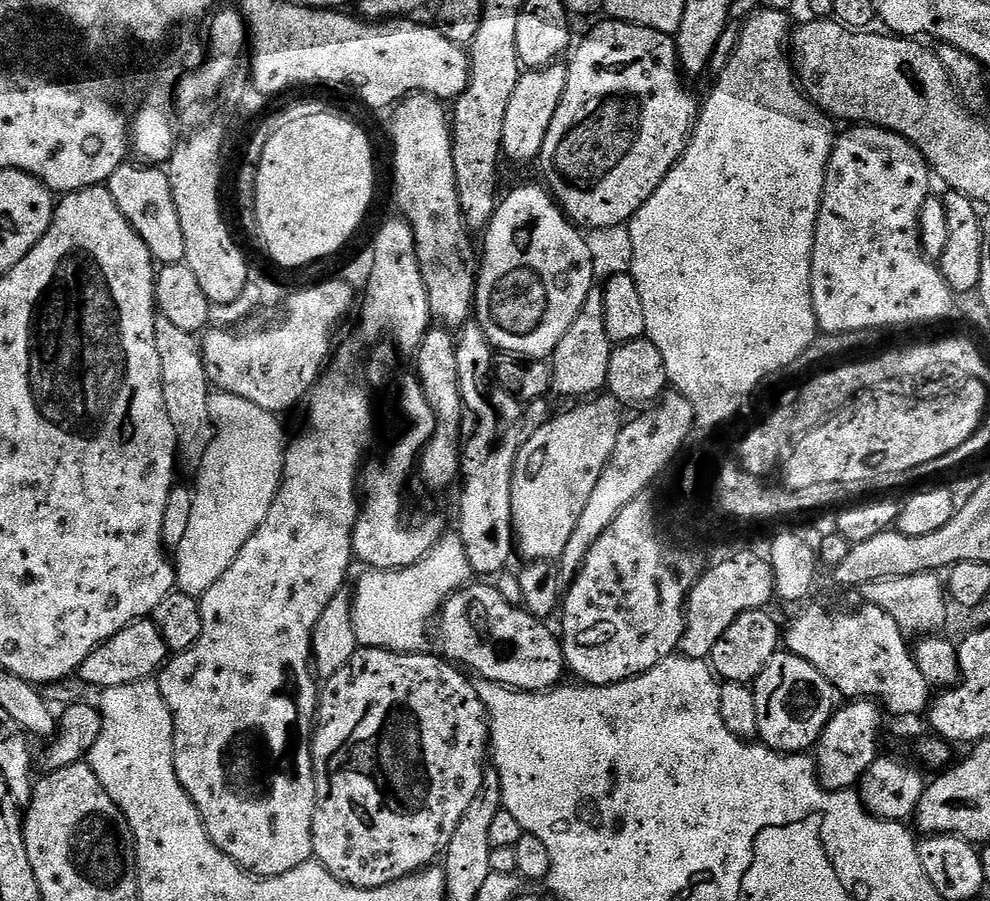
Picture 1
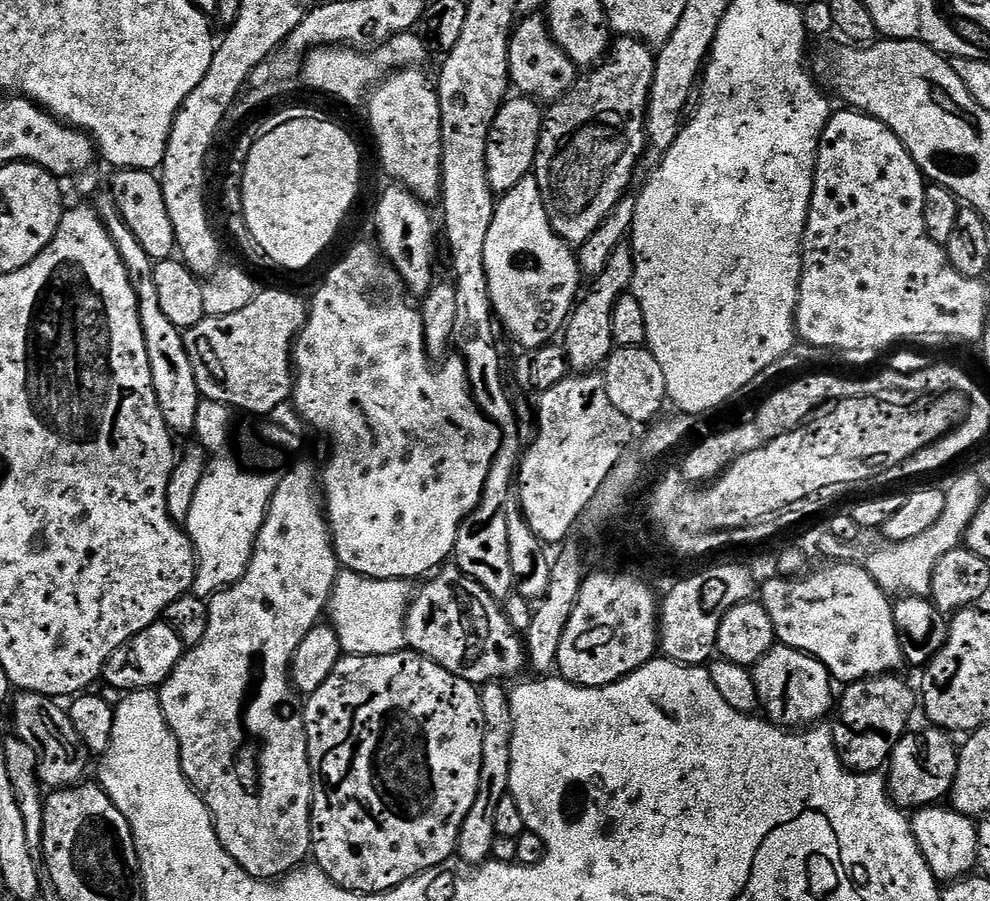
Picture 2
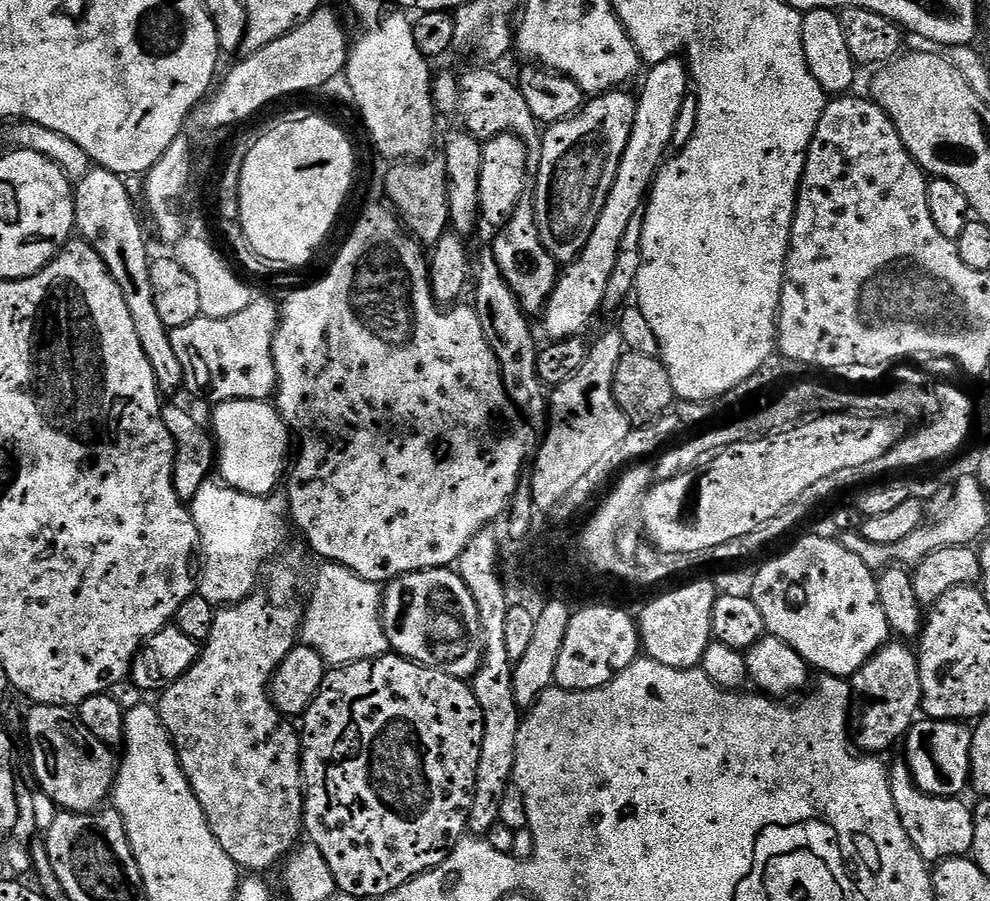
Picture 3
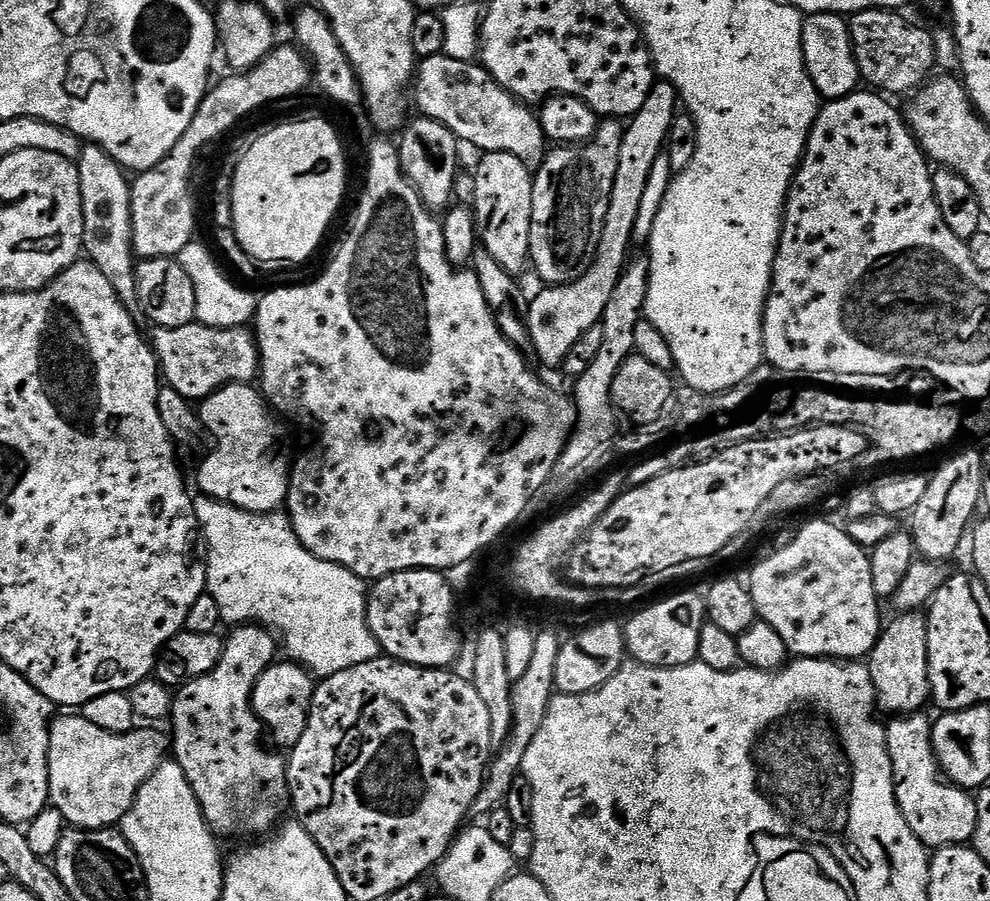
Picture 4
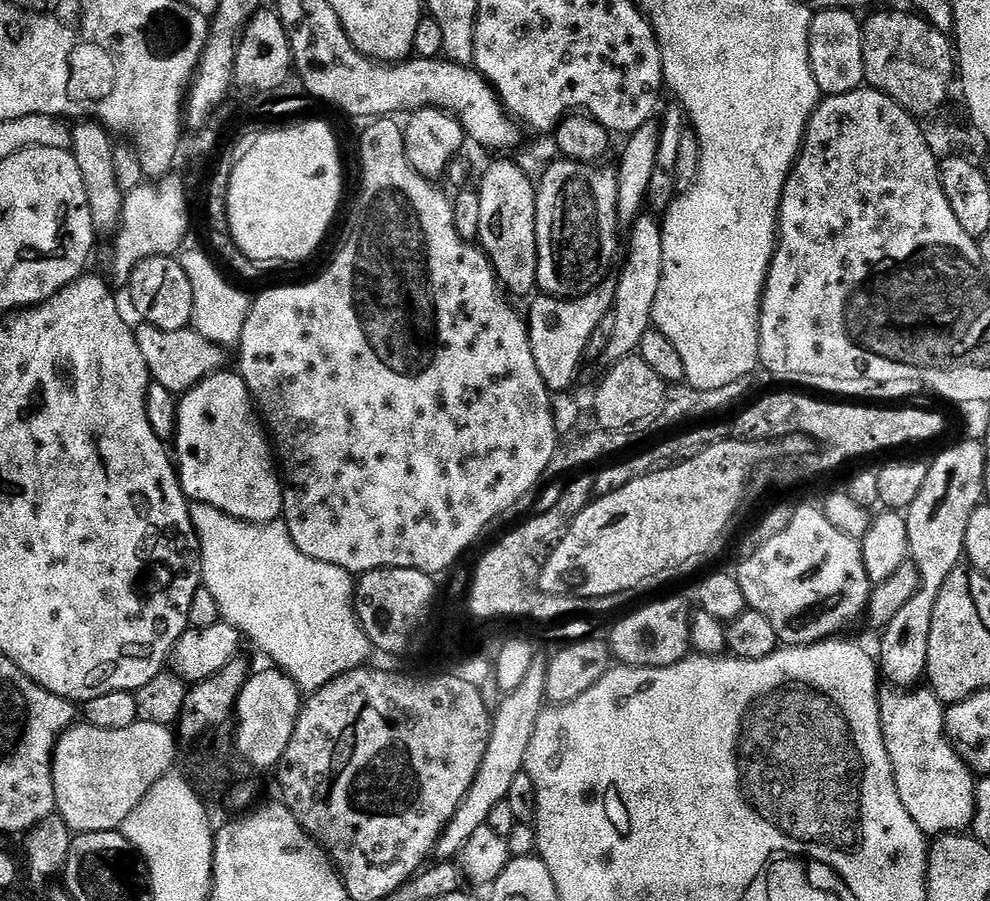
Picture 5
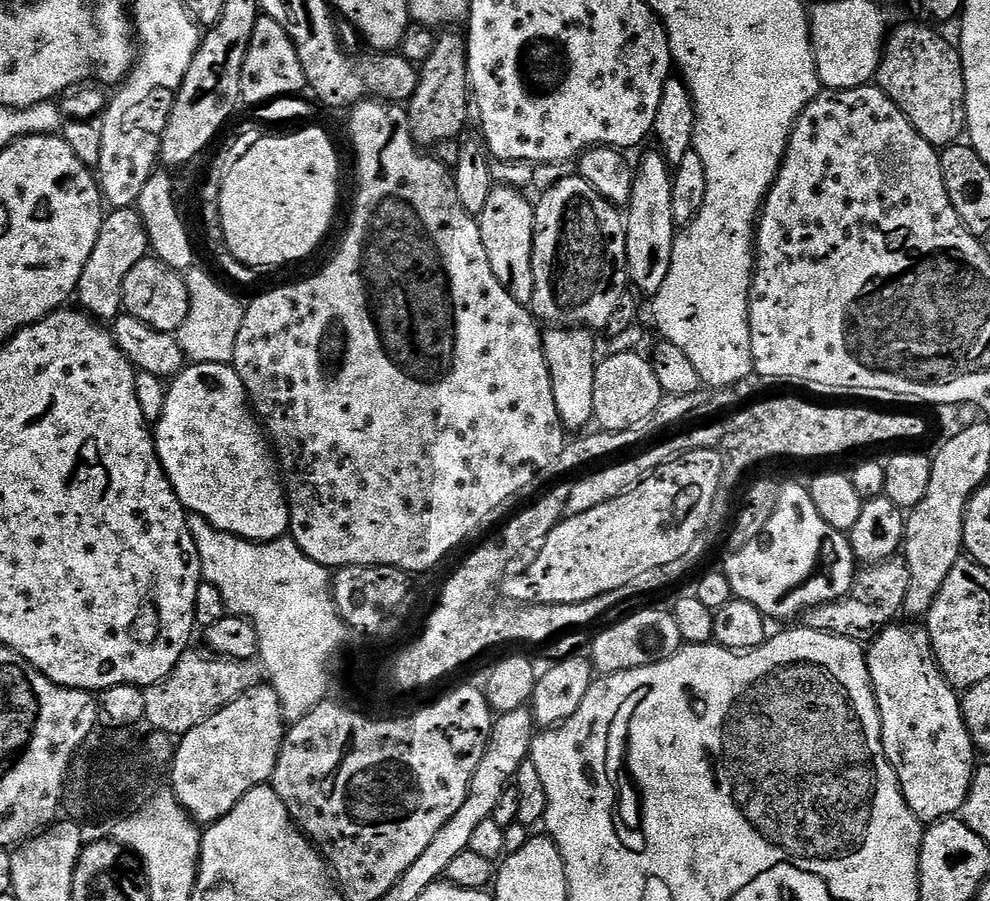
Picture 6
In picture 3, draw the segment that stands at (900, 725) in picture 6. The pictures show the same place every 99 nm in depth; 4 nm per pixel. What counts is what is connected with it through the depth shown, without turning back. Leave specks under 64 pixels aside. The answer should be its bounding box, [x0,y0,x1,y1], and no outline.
[888,763,974,866]

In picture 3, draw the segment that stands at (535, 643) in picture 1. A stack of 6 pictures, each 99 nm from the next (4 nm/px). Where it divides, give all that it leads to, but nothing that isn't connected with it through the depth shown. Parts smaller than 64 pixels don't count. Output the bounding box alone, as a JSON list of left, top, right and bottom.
[382,567,484,681]

